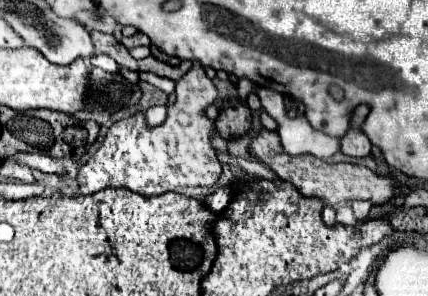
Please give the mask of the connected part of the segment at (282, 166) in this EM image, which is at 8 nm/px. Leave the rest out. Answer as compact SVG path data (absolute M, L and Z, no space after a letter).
M262 130L252 140L250 150L252 150L252 154L258 160L262 160L266 166L270 166L278 174L278 178L294 184L300 190L300 194L320 198L320 200L324 200L330 206L338 206L338 204L352 202L352 200L368 200L374 206L376 204L382 206L382 204L390 202L396 196L396 192L398 192L398 184L396 184L396 180L392 176L376 174L370 168L360 166L360 164L348 164L348 162L330 164L326 160L320 160L316 156L308 156L308 154L304 154L304 156L288 156L288 154L282 152L280 138L272 130Z

